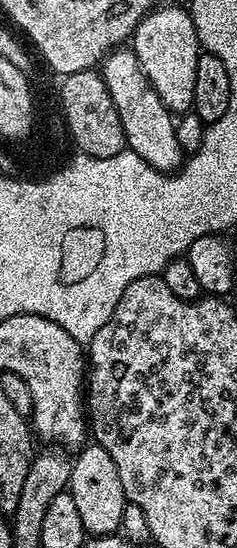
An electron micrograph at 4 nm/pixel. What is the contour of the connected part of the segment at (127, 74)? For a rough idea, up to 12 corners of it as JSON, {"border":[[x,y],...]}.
{"border":[[130,49],[104,58],[127,150],[173,172],[177,120]]}

